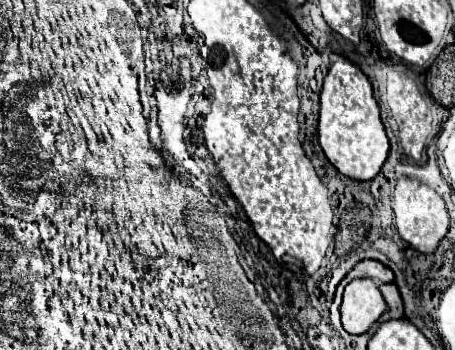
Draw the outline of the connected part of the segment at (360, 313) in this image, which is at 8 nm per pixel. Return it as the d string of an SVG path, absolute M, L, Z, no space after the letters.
M357 278L345 286L341 322L349 334L363 334L385 312L385 300L371 278Z

